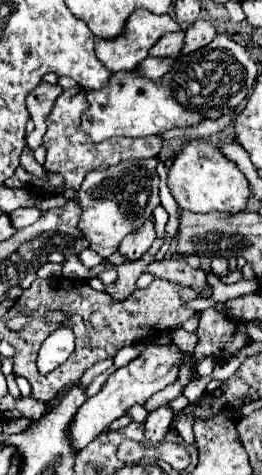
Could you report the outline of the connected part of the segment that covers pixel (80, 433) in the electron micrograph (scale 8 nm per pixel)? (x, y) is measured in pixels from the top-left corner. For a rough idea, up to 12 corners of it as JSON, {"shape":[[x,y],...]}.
{"shape":[[150,344],[78,408],[76,452],[178,378],[180,352]]}

